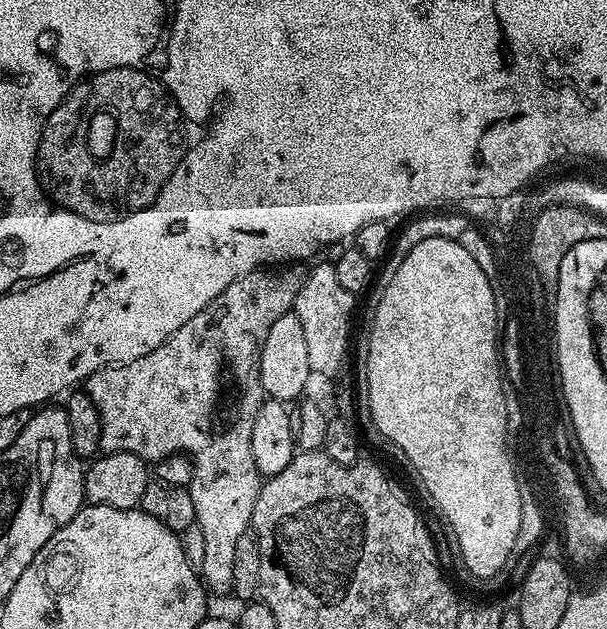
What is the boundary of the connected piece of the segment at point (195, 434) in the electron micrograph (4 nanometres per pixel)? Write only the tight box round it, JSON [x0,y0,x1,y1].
[86,267,305,595]

